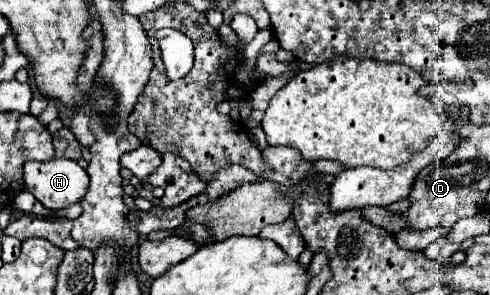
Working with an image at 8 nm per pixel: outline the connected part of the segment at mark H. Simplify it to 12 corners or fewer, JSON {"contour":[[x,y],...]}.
{"contour":[[27,161],[27,191],[53,211],[79,203],[89,175],[77,161]]}

